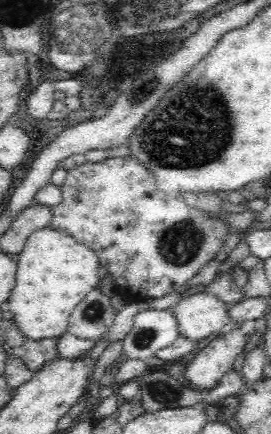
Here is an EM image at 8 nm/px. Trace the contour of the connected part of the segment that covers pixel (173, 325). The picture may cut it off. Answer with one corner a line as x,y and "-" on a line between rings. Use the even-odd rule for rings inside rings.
144,309
135,315
132,328
123,338
123,354
133,360
153,357
179,337
177,316
172,309

